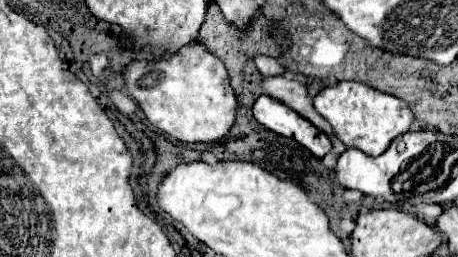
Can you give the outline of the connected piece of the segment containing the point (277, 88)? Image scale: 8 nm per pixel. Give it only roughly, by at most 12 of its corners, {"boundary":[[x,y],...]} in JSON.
{"boundary":[[284,75],[260,87],[330,137],[330,125],[314,111],[302,83]]}

